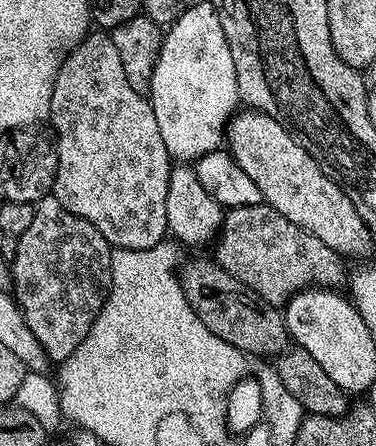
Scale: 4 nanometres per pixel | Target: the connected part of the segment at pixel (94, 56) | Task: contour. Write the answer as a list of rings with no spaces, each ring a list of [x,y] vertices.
[[[93,31],[64,57],[50,98],[51,124],[56,131],[57,152],[57,174],[51,195],[56,196],[70,214],[86,218],[113,249],[146,250],[169,235],[166,194],[174,164],[158,131],[152,101],[126,82],[126,70],[122,70],[122,58],[111,35]]]

